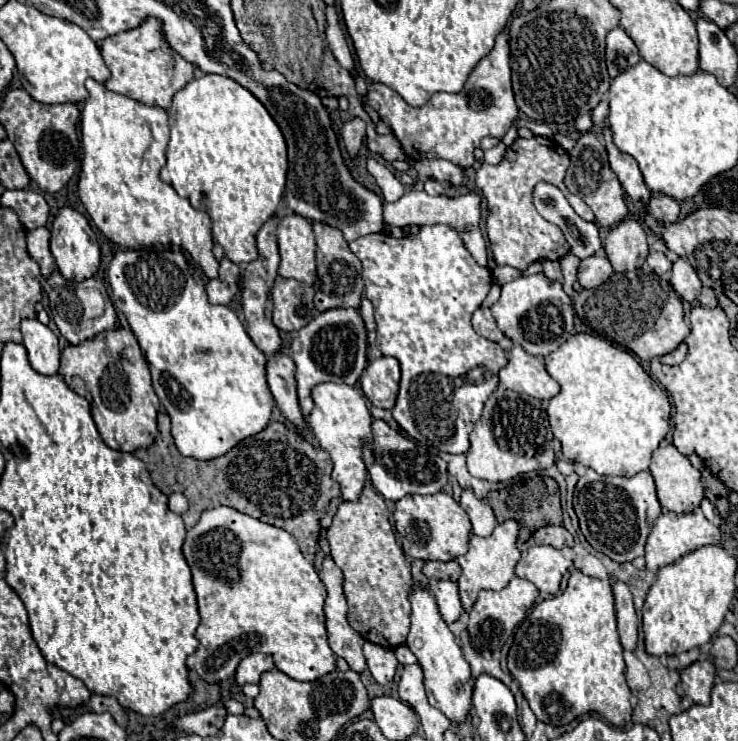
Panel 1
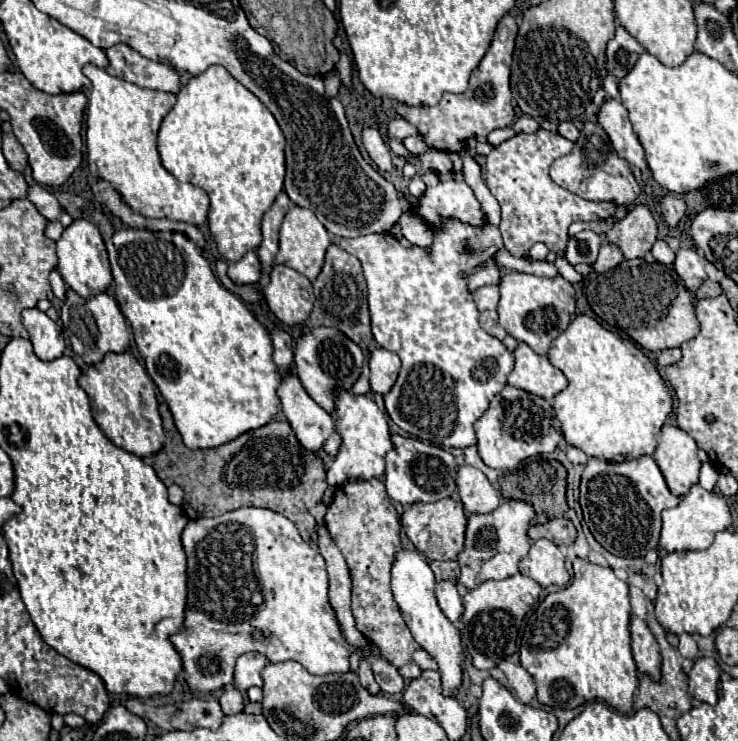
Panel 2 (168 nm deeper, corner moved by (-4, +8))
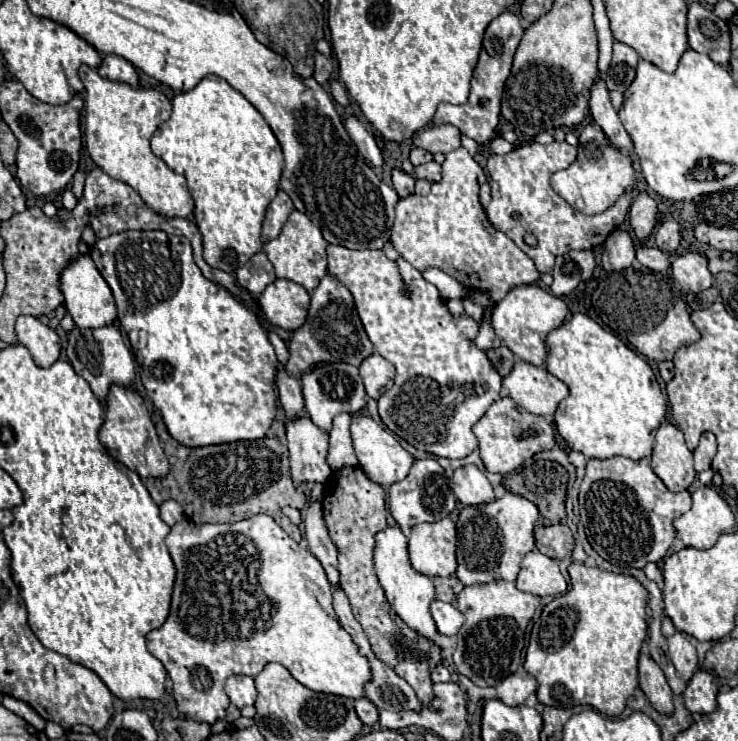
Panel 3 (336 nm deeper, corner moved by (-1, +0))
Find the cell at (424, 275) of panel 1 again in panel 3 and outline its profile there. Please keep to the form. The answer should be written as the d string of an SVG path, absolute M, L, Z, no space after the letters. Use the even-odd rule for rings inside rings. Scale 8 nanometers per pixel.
M328 245L326 253L328 273L340 277L352 291L376 353L396 367L392 389L378 399L384 425L420 451L448 459L470 455L478 447L472 425L500 399L502 387L500 373L474 345L478 323L466 313L452 315L440 291L422 277L410 281L406 291L396 261L390 261L380 249L352 251Z

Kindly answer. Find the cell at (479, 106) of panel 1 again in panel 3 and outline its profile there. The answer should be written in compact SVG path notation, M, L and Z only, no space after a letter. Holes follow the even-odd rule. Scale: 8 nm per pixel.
M508 11L498 15L486 29L478 67L474 69L474 75L472 75L472 89L470 89L468 101L464 105L440 103L430 125L432 127L454 125L460 129L462 135L468 135L478 143L490 141L496 133L498 123L500 123L500 101L502 101L502 93L504 93L504 83L506 83L508 75L511 74L512 57L516 53L516 47L518 47L522 35L524 35L524 29L516 15L512 15Z

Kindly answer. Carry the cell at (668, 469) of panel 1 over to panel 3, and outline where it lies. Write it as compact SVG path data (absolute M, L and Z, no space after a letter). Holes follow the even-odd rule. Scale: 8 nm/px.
M662 423L656 431L652 469L674 493L690 489L696 479L696 471L692 467L692 451L686 447L682 431L672 423Z

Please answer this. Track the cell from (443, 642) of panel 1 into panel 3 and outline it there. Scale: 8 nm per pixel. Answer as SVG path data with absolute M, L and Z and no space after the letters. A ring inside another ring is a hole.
M388 527L376 535L376 553L374 553L374 567L380 579L380 585L388 597L390 607L396 611L396 615L416 633L426 637L428 641L436 641L438 629L430 615L430 603L434 601L434 583L428 575L418 573L408 557L406 537L398 527Z

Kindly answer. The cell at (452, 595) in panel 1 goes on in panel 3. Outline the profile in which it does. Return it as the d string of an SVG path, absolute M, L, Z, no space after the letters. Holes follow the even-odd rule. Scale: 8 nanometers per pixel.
M436 599L430 605L430 613L436 621L440 635L454 635L454 633L458 633L460 625L464 623L464 615L452 603L444 603L444 601Z

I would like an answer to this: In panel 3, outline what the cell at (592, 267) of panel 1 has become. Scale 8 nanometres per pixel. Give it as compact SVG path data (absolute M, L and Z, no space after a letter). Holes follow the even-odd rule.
M616 229L606 239L606 249L602 253L602 267L606 271L620 271L630 267L632 261L634 261L632 237L624 229Z

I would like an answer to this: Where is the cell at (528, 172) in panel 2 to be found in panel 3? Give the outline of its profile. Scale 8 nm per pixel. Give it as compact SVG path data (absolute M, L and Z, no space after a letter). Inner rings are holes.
M526 143L514 147L506 155L490 155L488 157L488 175L492 187L492 201L486 207L488 221L506 233L520 249L526 251L534 261L540 273L548 273L554 267L554 259L558 255L568 253L570 249L592 249L606 241L606 237L618 229L632 201L632 193L624 193L610 209L600 215L584 215L578 209L570 207L560 195L556 195L550 187L550 175L558 169L566 169L576 159L576 147L564 143ZM532 233L536 237L536 245L528 245L524 237Z

